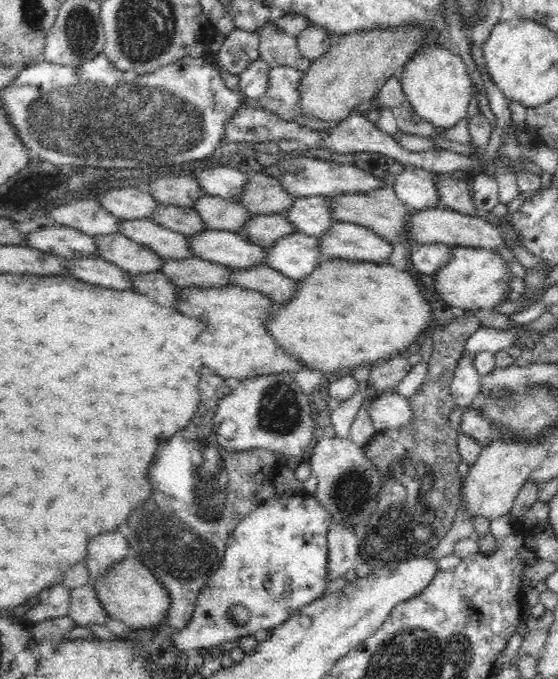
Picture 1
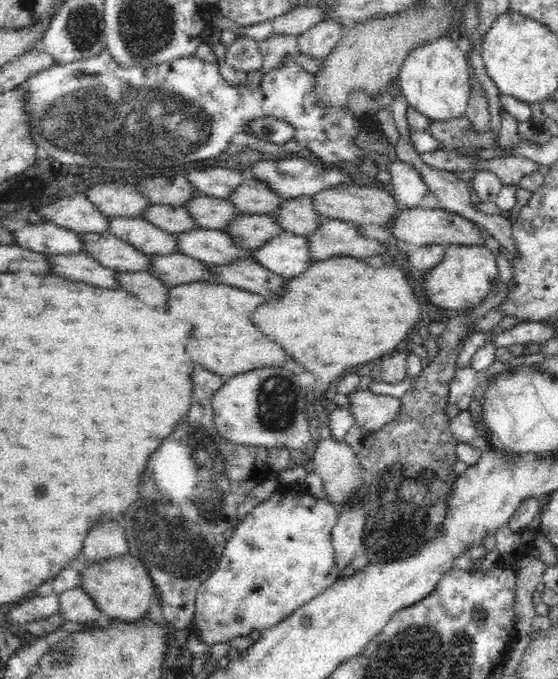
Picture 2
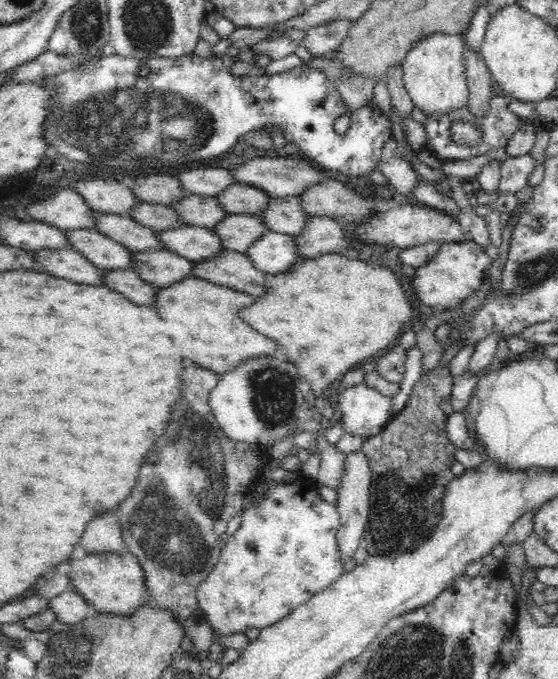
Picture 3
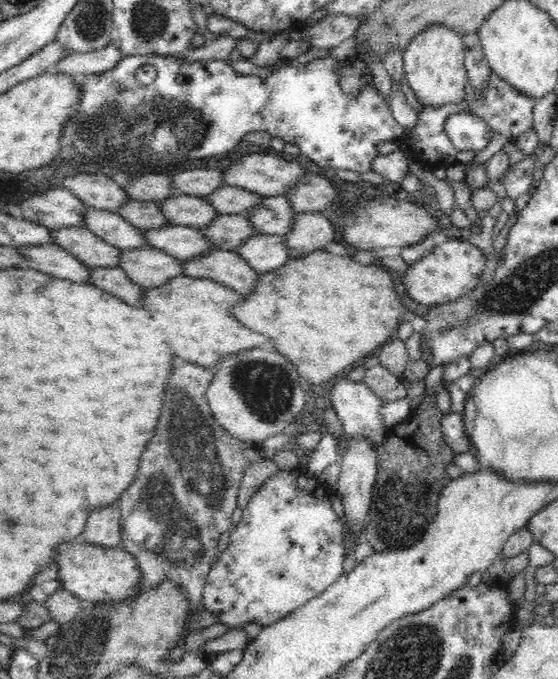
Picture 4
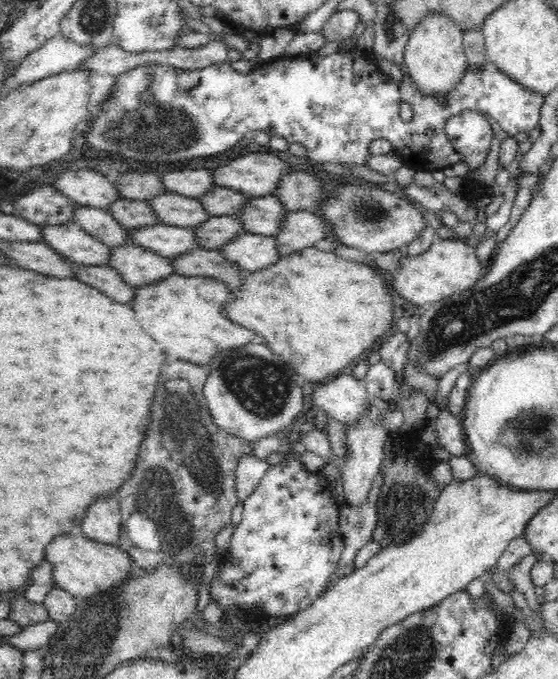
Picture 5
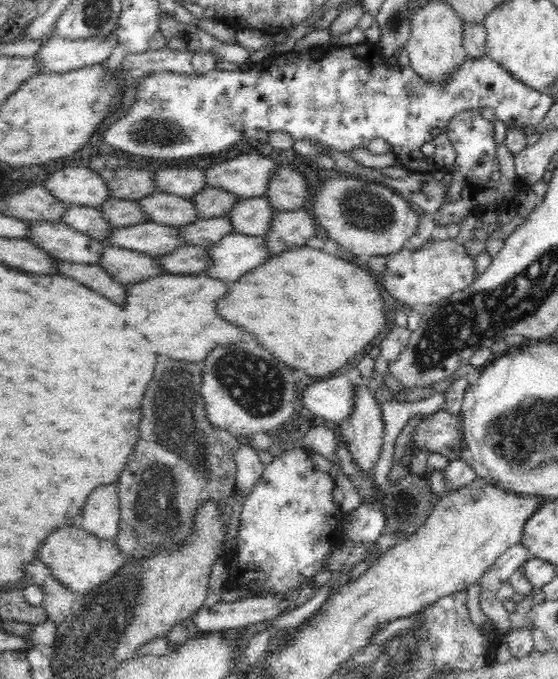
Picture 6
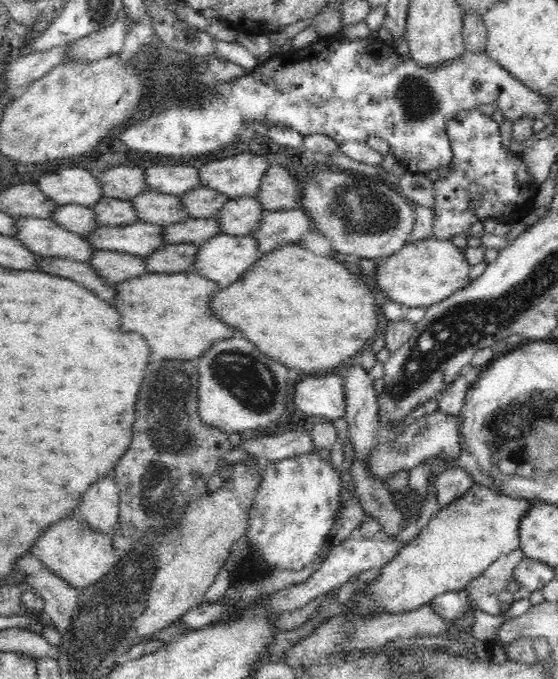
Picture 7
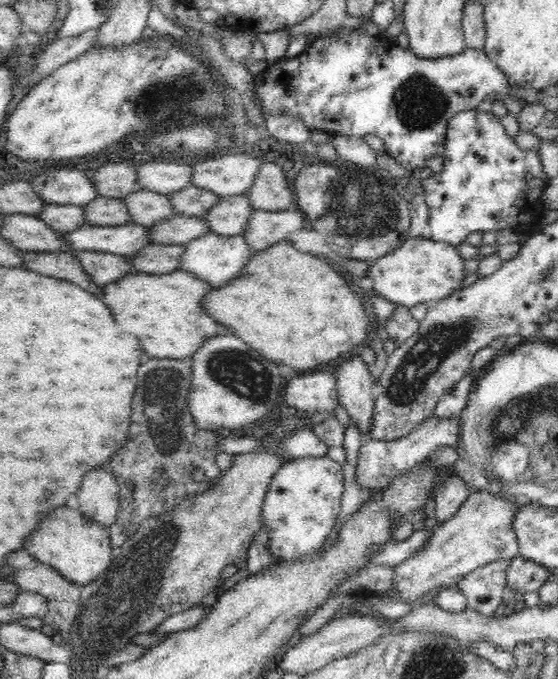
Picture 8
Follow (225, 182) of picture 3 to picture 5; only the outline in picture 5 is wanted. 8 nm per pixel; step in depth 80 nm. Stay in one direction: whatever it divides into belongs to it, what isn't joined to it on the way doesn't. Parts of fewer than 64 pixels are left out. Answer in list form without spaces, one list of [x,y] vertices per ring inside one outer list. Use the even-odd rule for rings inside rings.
[[[198,168],[198,170],[181,170],[161,174],[167,192],[180,194],[188,198],[200,199],[210,192],[214,184],[212,170]]]

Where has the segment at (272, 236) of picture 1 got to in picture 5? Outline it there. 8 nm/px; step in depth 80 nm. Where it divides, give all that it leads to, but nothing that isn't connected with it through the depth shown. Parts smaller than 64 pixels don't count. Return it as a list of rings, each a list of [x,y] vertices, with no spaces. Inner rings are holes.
[[[238,215],[209,216],[206,222],[194,227],[193,231],[198,246],[208,250],[224,248],[224,244],[230,244],[236,236],[245,233]]]

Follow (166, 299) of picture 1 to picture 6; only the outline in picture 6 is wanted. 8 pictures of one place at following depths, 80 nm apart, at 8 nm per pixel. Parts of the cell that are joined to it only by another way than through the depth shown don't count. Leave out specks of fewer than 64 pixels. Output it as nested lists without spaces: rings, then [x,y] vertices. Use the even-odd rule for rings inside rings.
[[[58,260],[56,270],[59,275],[75,279],[78,283],[110,298],[116,304],[124,304],[126,301],[126,286],[114,281],[98,264],[78,264]]]

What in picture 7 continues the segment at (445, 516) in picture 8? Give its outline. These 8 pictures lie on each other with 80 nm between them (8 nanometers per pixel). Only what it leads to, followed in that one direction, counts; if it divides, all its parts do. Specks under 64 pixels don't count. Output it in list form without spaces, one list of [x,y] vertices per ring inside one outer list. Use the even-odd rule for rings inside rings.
[[[449,467],[441,472],[435,486],[439,506],[442,508],[444,505],[450,504],[462,496],[462,493],[468,492],[474,483],[472,476],[464,468]]]

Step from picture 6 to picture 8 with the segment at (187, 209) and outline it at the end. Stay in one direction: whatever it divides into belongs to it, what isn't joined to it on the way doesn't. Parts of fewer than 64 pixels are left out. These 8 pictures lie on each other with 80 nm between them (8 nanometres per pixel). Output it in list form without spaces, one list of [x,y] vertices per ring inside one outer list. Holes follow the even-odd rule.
[[[137,190],[124,199],[132,223],[145,227],[156,226],[166,218],[177,215],[169,195],[157,192]]]

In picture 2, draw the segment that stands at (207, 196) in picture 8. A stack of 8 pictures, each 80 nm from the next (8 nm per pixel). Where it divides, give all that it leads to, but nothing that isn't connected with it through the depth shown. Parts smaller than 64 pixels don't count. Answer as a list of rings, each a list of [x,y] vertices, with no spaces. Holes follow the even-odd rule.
[[[242,172],[240,186],[232,192],[229,202],[242,215],[276,213],[284,200],[268,183],[254,178],[252,172]]]

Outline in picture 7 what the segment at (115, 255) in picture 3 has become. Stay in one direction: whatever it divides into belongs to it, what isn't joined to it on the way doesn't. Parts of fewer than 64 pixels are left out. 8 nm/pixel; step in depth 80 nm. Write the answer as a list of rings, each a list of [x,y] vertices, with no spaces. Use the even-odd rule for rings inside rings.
[[[16,218],[16,234],[13,236],[37,256],[88,263],[96,251],[86,237],[62,228],[52,218]]]

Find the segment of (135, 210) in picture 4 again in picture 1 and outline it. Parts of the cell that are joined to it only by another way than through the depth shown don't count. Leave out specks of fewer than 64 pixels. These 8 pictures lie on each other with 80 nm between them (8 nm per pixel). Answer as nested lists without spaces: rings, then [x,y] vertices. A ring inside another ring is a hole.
[[[159,205],[152,215],[152,219],[164,228],[180,232],[187,237],[207,229],[194,207]]]

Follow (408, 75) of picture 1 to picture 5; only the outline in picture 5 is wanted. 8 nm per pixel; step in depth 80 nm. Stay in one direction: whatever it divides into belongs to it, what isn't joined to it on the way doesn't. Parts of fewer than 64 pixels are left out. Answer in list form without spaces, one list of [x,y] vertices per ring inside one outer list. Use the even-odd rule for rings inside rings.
[[[439,12],[424,16],[424,20],[416,24],[405,46],[403,63],[406,65],[407,74],[420,90],[428,94],[434,92],[434,94],[448,96],[456,88],[456,84],[462,80],[467,68],[463,36],[464,30],[449,16]]]

